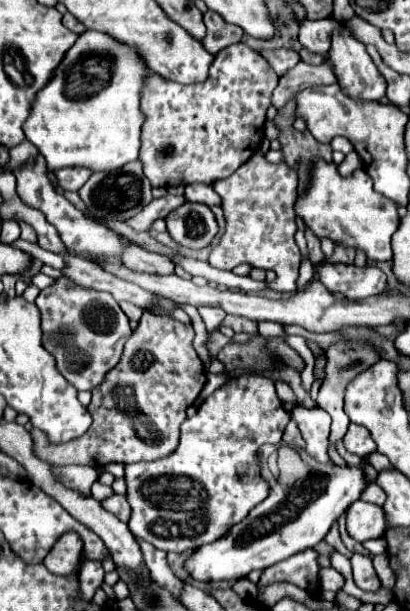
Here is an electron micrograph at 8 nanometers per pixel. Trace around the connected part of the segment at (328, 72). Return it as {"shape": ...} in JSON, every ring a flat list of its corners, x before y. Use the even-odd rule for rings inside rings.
{"shape":[[301,60,295,68,291,68,287,74,279,78,279,86,275,88,271,102,277,110,281,110,287,102,295,98,295,94,299,94,299,90,313,88,319,84,335,84,335,82,337,78,329,60,325,60,319,66,313,66]]}

